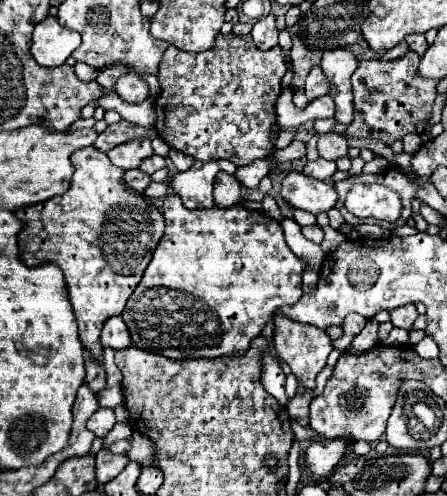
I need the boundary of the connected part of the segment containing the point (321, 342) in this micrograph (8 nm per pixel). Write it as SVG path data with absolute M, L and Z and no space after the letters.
M285 315L275 317L275 337L273 337L273 349L275 353L289 363L293 375L305 389L315 389L315 377L325 367L329 353L333 351L331 339L325 335L323 329L309 327L303 323L293 323L291 319L285 319Z

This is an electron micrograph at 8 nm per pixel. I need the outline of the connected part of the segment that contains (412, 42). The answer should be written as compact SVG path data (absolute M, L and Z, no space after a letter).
M407 35L405 37L409 49L413 49L417 55L423 55L427 51L427 41L425 41L425 35Z

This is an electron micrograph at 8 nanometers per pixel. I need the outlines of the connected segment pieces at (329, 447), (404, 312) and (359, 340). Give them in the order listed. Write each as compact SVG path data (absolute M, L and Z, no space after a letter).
M333 439L333 441L315 441L305 455L305 463L311 469L315 477L325 477L333 471L333 467L339 463L339 459L345 455L349 443L353 439Z
M403 305L403 307L397 307L397 309L389 311L389 315L391 315L391 323L395 327L411 329L413 321L417 319L417 309L415 309L415 305Z
M369 319L367 321L367 325L365 325L365 329L353 339L353 347L355 349L359 349L359 351L369 351L369 349L373 349L375 345L377 345L377 329L379 329L379 323L377 321L373 321L373 319Z

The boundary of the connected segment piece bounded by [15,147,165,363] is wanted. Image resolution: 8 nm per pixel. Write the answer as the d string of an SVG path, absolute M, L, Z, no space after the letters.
M85 147L83 151L71 155L71 163L75 167L75 173L67 193L15 211L15 215L25 223L25 229L19 235L19 257L27 267L55 263L63 271L69 287L69 299L79 323L79 339L89 351L89 357L95 363L103 363L103 347L99 343L103 323L109 317L123 313L127 299L139 285L143 271L151 261L151 255L159 239L163 237L165 221L157 207L153 207L143 195L133 195L133 191L129 191L129 187L121 183L125 171L113 167L105 153L97 151L95 147Z

